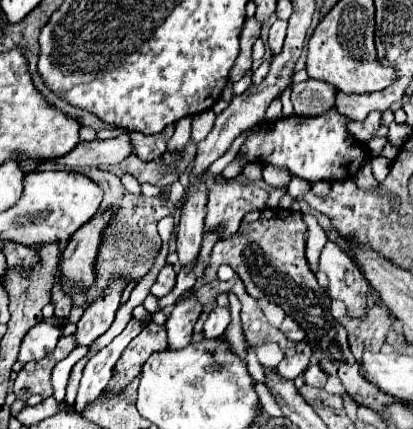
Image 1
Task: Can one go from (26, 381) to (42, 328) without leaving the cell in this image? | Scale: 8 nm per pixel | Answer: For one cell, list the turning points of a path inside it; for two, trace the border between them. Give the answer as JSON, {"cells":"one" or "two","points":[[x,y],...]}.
{"cells":"two","points":[[25,363],[40,361],[43,357],[47,357],[55,349],[59,339],[63,336]]}

